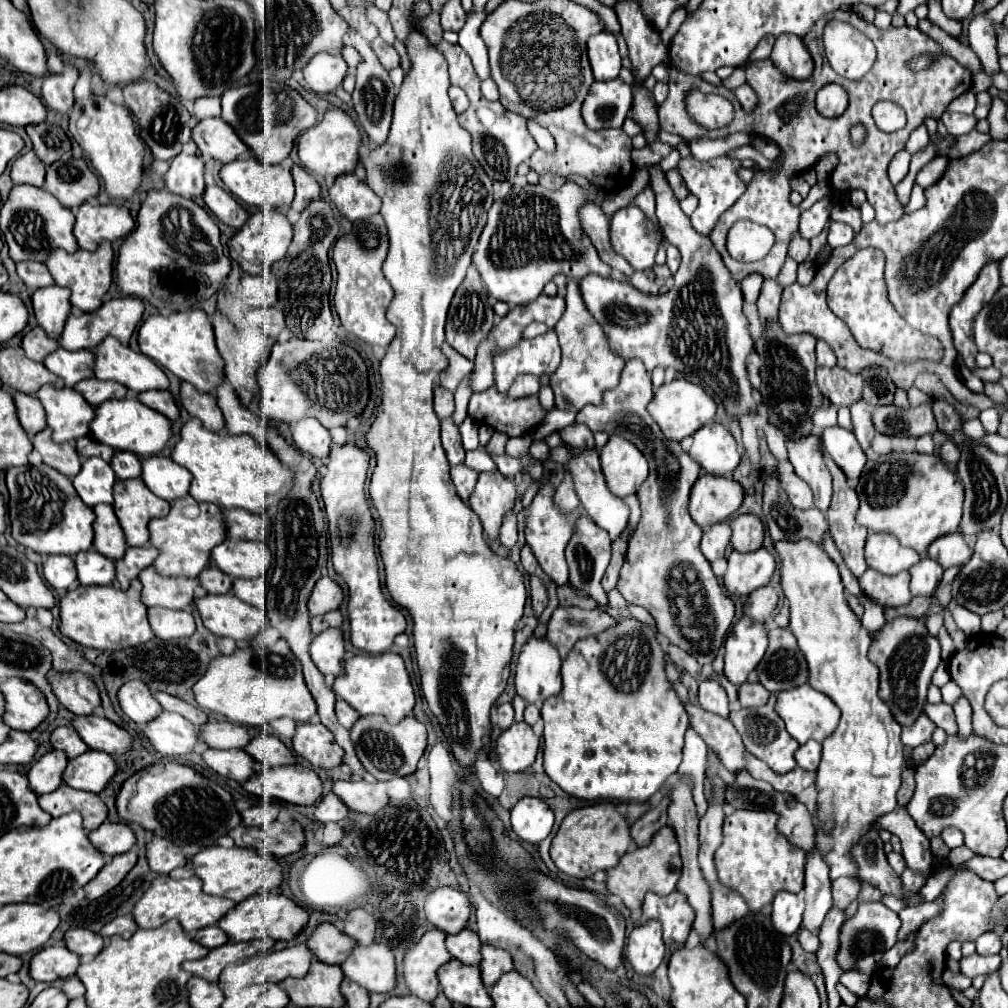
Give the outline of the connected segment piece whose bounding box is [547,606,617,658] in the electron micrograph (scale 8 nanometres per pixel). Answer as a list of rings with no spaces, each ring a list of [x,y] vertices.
[[[559,606],[551,616],[547,640],[553,642],[561,654],[561,658],[565,658],[565,654],[569,654],[571,646],[579,638],[599,634],[607,626],[613,626],[615,622],[617,620],[611,618],[607,612],[603,612],[601,608],[581,610],[577,606],[569,606],[569,608]]]

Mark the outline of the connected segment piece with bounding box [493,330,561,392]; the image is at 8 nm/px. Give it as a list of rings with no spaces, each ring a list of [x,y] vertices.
[[[549,330],[531,340],[521,340],[515,348],[495,354],[495,386],[507,392],[517,374],[553,374],[561,362],[557,334]]]

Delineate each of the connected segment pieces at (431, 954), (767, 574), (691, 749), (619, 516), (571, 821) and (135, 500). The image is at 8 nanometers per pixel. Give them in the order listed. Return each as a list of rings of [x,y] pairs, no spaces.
[[[429,930],[423,938],[405,954],[403,974],[411,992],[427,1002],[433,1002],[439,992],[437,970],[453,956],[445,946],[445,934],[441,930]]]
[[[765,550],[757,552],[731,552],[729,566],[723,576],[723,584],[729,594],[749,596],[753,590],[763,588],[771,582],[775,570],[775,558]]]
[[[689,726],[685,732],[685,748],[683,748],[683,762],[677,770],[677,776],[693,780],[693,800],[697,806],[699,816],[707,810],[707,800],[703,796],[703,780],[705,780],[705,760],[707,760],[707,744],[695,730]]]
[[[575,448],[575,454],[571,456],[571,460],[565,464],[567,472],[571,474],[573,478],[573,486],[575,486],[575,492],[581,500],[581,508],[585,510],[585,514],[599,526],[603,528],[611,540],[615,540],[627,526],[627,520],[629,520],[629,508],[627,504],[613,496],[603,480],[603,474],[601,474],[601,468],[599,468],[599,452],[595,448]]]
[[[599,802],[571,810],[563,818],[551,844],[551,858],[561,872],[575,878],[589,878],[597,870],[617,866],[619,862],[617,852],[627,852],[631,846],[633,838],[629,834],[629,824],[625,816],[617,810],[613,802]]]
[[[131,478],[115,482],[113,508],[129,546],[145,546],[149,542],[149,520],[167,516],[171,504],[155,496],[141,478]]]

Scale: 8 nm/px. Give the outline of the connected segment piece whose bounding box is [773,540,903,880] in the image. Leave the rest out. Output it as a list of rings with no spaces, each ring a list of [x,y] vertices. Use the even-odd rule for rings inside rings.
[[[811,540],[799,542],[775,542],[775,552],[781,558],[781,588],[789,600],[791,624],[789,630],[795,634],[801,652],[809,664],[809,684],[829,696],[841,710],[841,720],[837,730],[823,742],[823,758],[817,770],[817,826],[815,826],[815,844],[823,852],[823,860],[829,866],[829,878],[857,876],[857,864],[851,858],[851,848],[859,838],[869,832],[875,822],[897,808],[897,790],[901,786],[901,768],[903,768],[903,744],[901,744],[901,726],[891,716],[889,708],[877,694],[879,670],[867,658],[871,646],[871,634],[861,626],[861,620],[851,612],[843,596],[843,584],[837,570],[837,564],[823,552],[823,548]],[[825,820],[833,820],[833,828],[823,832]]]

